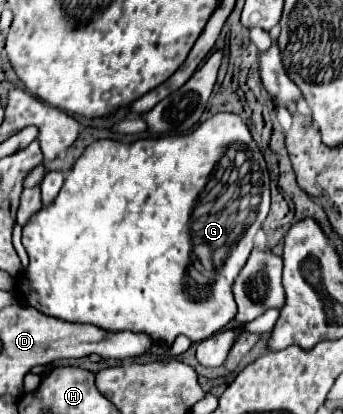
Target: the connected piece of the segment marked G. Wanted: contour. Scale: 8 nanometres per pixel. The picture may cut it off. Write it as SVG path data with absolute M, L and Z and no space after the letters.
M237 114L211 116L205 122L201 122L195 130L179 136L145 138L133 144L123 144L115 140L97 140L91 146L87 146L87 150L79 156L75 166L69 170L57 200L53 200L53 204L43 206L23 226L21 242L29 254L29 266L23 269L18 277L19 281L18 278L16 279L17 298L47 316L75 322L75 324L93 324L107 332L127 330L135 334L147 334L155 342L167 342L167 346L171 346L175 338L181 334L189 336L193 342L201 342L217 334L233 320L237 306L233 300L231 286L251 254L253 236L261 228L267 212L269 212L269 170L263 154L259 152L257 144L251 138L247 124Z

